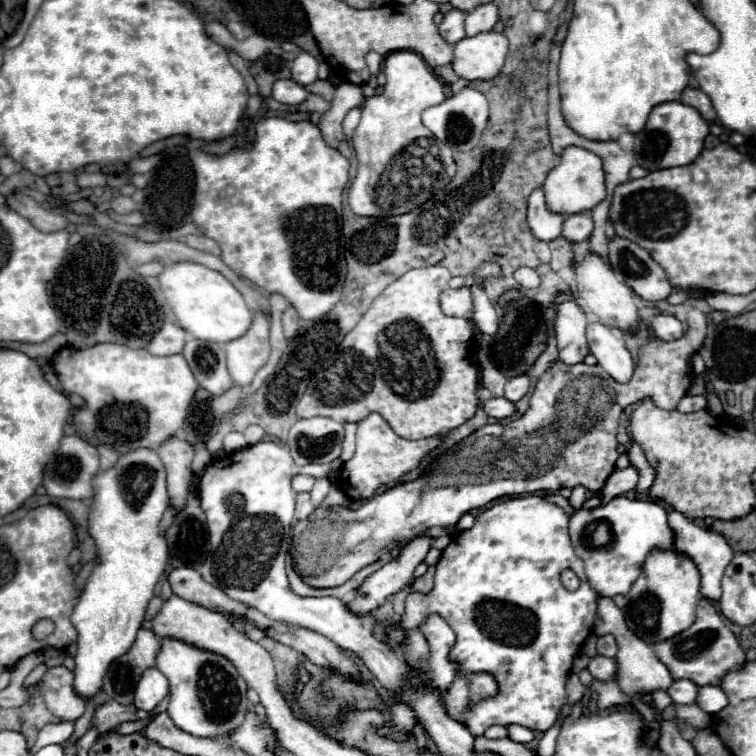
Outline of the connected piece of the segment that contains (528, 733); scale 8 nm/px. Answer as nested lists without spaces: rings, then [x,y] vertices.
[[[509,725],[507,737],[513,741],[519,741],[519,743],[525,743],[525,741],[533,741],[533,731],[525,729],[523,725]]]

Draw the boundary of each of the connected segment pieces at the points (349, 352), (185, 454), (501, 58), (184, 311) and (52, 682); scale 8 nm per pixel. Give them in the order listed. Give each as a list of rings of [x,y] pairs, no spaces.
[[[441,265],[407,271],[393,281],[367,309],[363,319],[345,335],[329,367],[315,373],[305,395],[297,405],[297,417],[331,417],[339,423],[361,421],[369,413],[383,415],[391,429],[405,439],[423,439],[435,433],[447,433],[475,415],[479,369],[469,361],[473,341],[473,323],[461,317],[443,317],[439,313],[439,293],[451,279]]]
[[[175,435],[175,437],[167,439],[159,447],[157,453],[167,471],[167,491],[169,491],[171,507],[179,513],[187,503],[189,485],[193,479],[193,471],[191,471],[193,447],[185,439],[179,439]]]
[[[495,31],[465,37],[453,45],[453,69],[459,77],[469,81],[493,79],[501,73],[507,57],[507,45],[507,37]]]
[[[175,263],[167,265],[157,279],[165,301],[189,335],[201,341],[229,343],[245,335],[251,327],[253,313],[249,311],[243,295],[221,273],[197,263]]]
[[[65,667],[47,669],[41,685],[41,693],[49,711],[61,721],[75,721],[85,711],[85,699],[73,689],[73,673]]]

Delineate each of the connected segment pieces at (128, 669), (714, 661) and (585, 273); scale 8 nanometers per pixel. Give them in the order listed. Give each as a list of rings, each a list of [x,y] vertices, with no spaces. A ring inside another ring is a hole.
[[[139,629],[137,639],[123,657],[113,661],[109,673],[105,675],[103,691],[121,705],[133,703],[133,691],[145,669],[155,667],[155,657],[161,649],[159,637],[149,629]]]
[[[701,599],[697,603],[697,619],[695,623],[679,633],[673,639],[667,639],[663,643],[653,645],[657,657],[663,661],[663,665],[669,669],[673,679],[689,679],[693,683],[701,685],[719,685],[721,677],[727,671],[739,669],[745,663],[745,653],[733,635],[733,631],[725,625],[721,613],[715,609],[715,605],[709,599]]]
[[[589,253],[587,259],[579,265],[575,265],[575,273],[577,273],[577,287],[579,287],[579,295],[583,299],[583,303],[589,307],[591,313],[595,313],[603,325],[615,327],[623,333],[635,333],[641,325],[639,313],[637,313],[636,296],[637,293],[627,287],[623,281],[617,279],[617,275],[613,273],[613,269],[605,263],[603,257]]]

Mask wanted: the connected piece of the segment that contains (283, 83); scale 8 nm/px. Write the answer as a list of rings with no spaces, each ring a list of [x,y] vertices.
[[[279,79],[273,83],[273,91],[271,91],[271,97],[279,103],[285,103],[285,105],[299,105],[305,101],[307,97],[307,89],[303,89],[301,85],[295,85],[291,79]]]

